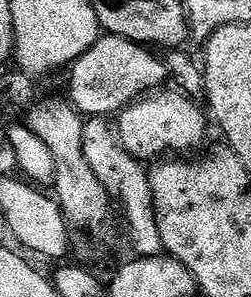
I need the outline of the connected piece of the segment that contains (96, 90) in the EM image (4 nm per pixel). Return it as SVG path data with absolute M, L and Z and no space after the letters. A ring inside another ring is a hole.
M99 36L96 44L69 66L68 100L86 117L110 117L167 84L166 62L157 52L123 37ZM155 53L155 54L154 54Z

